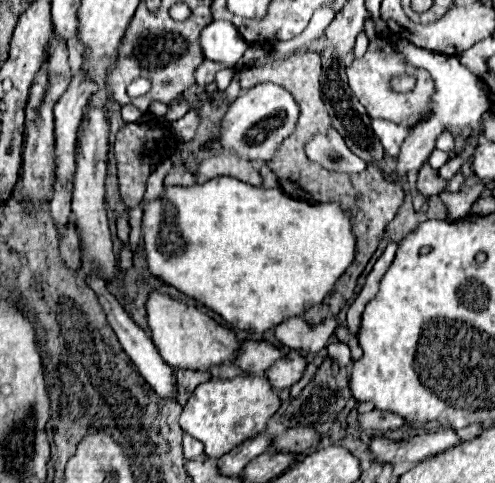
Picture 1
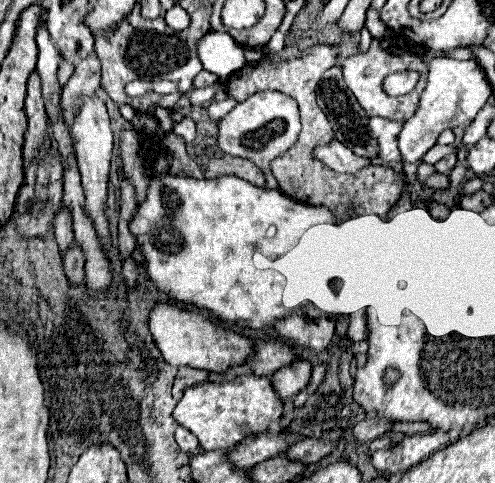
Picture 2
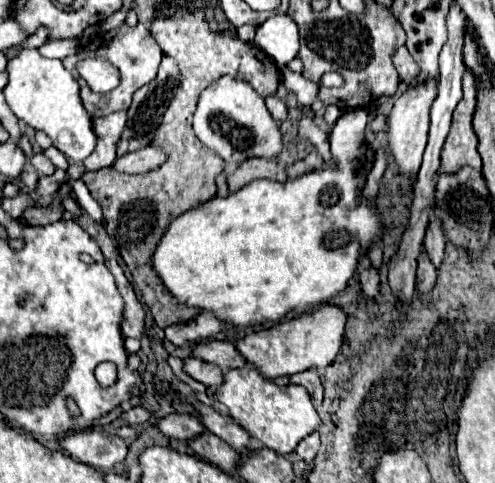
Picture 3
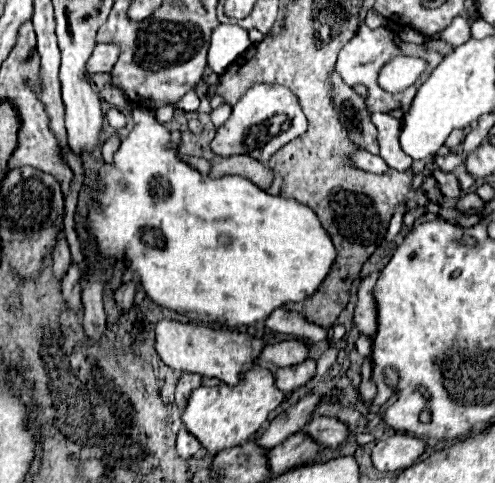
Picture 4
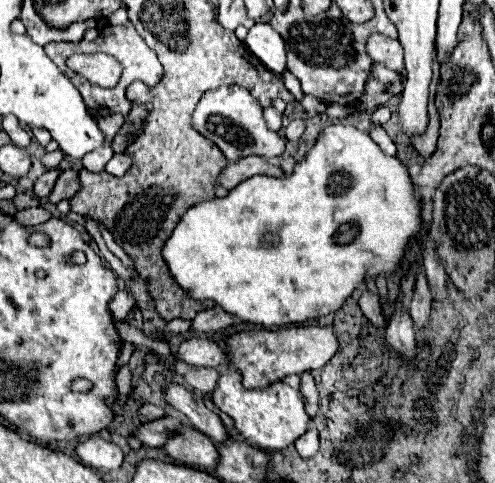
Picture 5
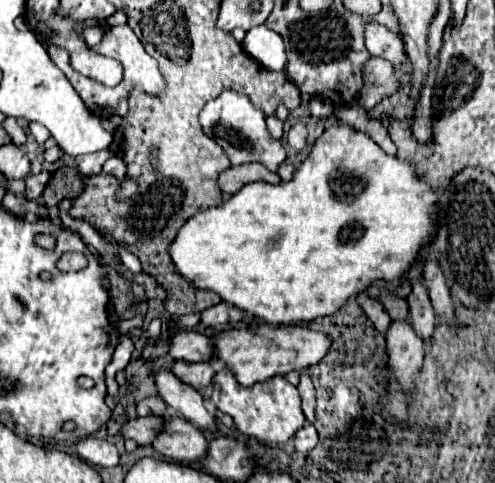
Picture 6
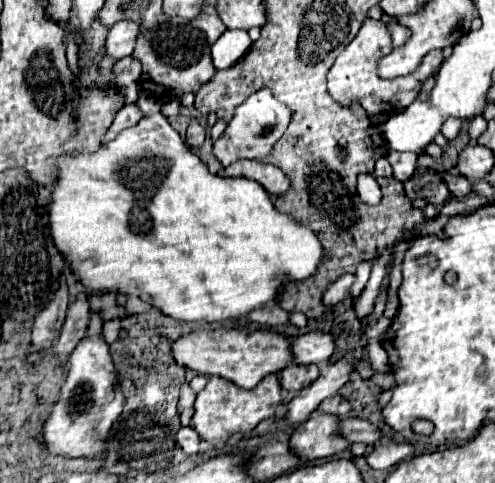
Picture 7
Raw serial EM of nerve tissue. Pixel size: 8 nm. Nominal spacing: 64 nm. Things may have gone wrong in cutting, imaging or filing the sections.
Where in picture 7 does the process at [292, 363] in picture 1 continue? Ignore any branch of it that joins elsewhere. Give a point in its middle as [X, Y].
[294, 378]

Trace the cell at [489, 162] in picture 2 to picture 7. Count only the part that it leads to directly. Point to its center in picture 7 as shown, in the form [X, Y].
[476, 163]

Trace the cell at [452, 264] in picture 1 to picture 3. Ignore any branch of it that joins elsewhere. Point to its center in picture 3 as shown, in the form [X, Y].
[21, 330]

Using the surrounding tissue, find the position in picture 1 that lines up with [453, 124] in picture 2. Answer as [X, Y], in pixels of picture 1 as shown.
[456, 127]

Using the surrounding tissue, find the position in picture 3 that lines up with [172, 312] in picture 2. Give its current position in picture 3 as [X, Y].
[327, 307]

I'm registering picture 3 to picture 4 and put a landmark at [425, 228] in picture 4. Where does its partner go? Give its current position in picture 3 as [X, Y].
[69, 228]

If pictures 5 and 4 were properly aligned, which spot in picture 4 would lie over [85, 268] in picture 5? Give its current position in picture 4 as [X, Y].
[409, 268]

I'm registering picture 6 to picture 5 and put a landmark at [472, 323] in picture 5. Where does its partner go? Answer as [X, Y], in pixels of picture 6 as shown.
[473, 319]

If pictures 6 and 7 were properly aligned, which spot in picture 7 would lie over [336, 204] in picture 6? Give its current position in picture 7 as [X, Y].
[159, 197]

